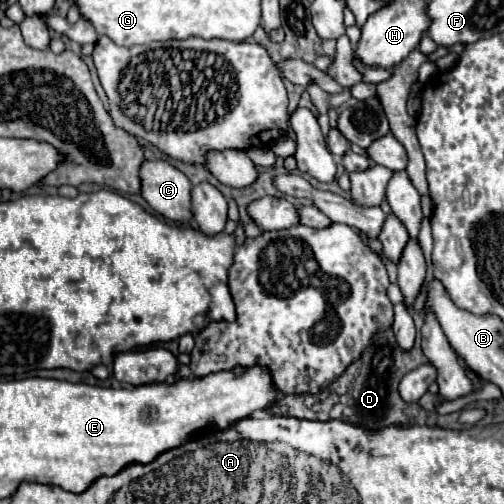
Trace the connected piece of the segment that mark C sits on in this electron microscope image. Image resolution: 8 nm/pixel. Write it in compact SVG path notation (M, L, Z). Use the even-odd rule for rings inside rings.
M144 160L140 166L140 192L144 200L164 218L172 222L188 222L190 212L190 180L166 160Z

